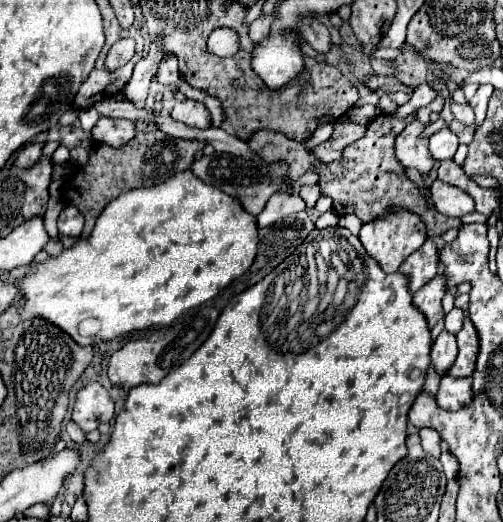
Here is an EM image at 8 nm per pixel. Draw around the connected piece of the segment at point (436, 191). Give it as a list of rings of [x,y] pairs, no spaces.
[[[435,180],[431,186],[435,208],[445,216],[465,216],[473,212],[473,200],[465,192],[459,192],[459,188],[449,188],[449,184],[443,184],[441,180]]]

